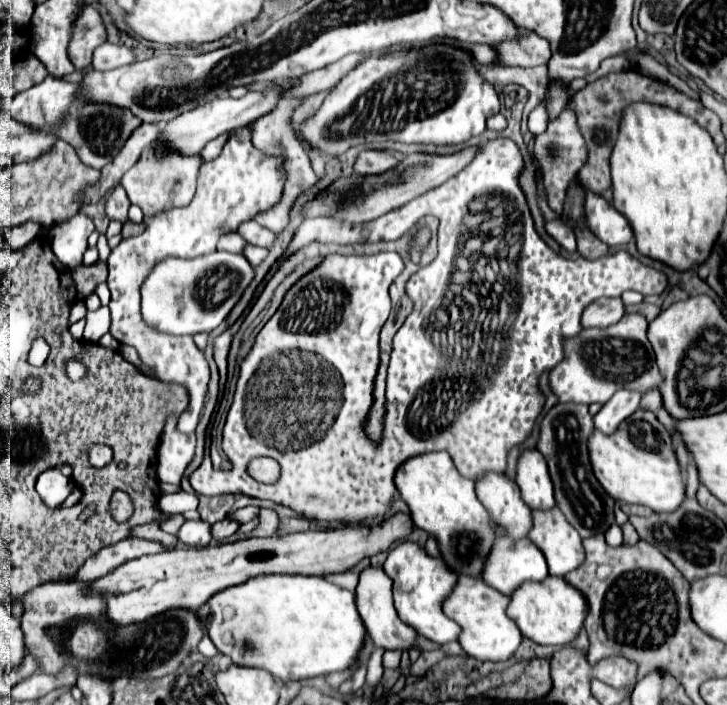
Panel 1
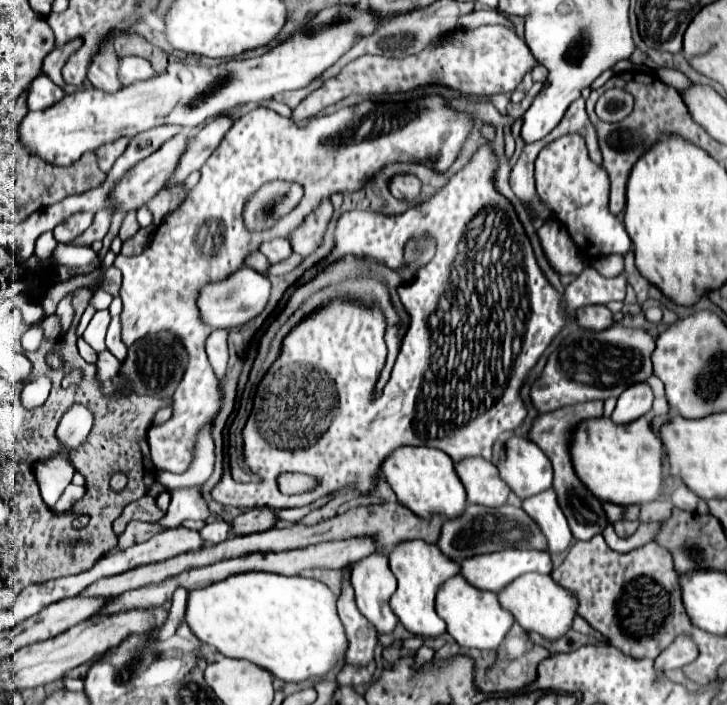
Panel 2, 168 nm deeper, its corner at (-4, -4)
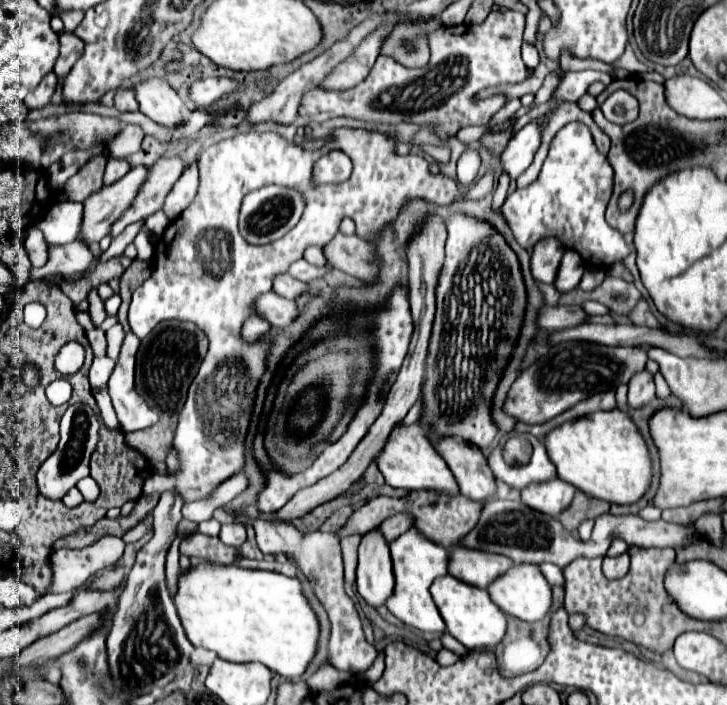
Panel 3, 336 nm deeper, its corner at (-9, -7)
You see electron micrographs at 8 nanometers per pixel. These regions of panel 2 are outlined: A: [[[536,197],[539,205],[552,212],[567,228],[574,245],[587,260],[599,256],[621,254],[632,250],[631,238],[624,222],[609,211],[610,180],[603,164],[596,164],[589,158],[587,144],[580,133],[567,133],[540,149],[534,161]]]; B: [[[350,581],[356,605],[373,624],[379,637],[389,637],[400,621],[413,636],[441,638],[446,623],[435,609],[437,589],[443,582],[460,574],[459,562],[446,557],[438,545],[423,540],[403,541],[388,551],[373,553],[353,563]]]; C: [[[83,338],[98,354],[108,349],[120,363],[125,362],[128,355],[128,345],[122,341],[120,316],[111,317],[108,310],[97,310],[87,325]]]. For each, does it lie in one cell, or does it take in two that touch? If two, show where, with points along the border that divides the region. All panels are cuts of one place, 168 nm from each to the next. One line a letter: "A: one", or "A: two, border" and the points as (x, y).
A: one
B: two, border (386, 551), (389, 568), (396, 580), (396, 587), (388, 601), (388, 605), (398, 620)
C: two, border (112, 317), (105, 336), (107, 348)

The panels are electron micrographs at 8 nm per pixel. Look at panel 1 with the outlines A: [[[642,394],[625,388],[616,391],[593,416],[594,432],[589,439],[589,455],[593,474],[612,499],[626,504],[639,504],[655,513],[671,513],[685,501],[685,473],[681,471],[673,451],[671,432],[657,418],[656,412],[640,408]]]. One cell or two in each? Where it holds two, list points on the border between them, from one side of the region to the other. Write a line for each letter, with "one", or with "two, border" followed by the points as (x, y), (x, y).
A: two, border (639, 408), (631, 413), (611, 435), (605, 435), (596, 429), (594, 430)

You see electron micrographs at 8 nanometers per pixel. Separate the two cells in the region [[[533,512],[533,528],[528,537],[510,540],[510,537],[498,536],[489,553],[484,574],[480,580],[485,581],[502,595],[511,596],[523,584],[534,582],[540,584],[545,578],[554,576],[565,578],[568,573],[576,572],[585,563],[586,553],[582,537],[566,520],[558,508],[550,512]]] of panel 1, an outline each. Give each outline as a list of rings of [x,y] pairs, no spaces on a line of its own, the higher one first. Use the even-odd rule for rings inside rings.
[[[554,508],[550,512],[541,512],[539,510],[532,512],[533,528],[529,531],[528,538],[545,556],[549,575],[565,578],[568,573],[576,572],[576,569],[580,569],[586,559],[583,540],[576,529],[565,520],[561,510]]]
[[[498,536],[493,544],[492,553],[489,553],[488,562],[484,567],[484,574],[480,580],[485,581],[502,595],[511,596],[523,584],[534,582],[540,584],[545,578],[550,577],[545,556],[528,537],[521,540],[510,540],[510,537]]]

